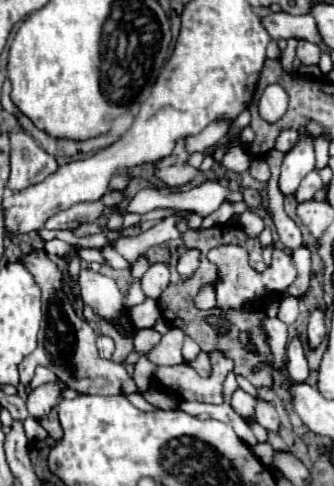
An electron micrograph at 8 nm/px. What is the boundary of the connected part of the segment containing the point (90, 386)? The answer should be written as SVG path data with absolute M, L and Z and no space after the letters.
M45 250L29 252L23 260L23 264L29 268L29 272L35 276L39 288L41 288L41 302L43 302L43 320L39 330L39 346L33 354L29 354L21 366L21 384L29 384L33 378L33 372L37 366L51 368L57 378L71 390L77 390L79 394L137 394L137 386L123 364L113 364L109 360L103 360L97 354L95 346L95 332L93 328L75 314L73 300L69 298L69 292L65 288L63 276L59 274L57 266L49 260Z

